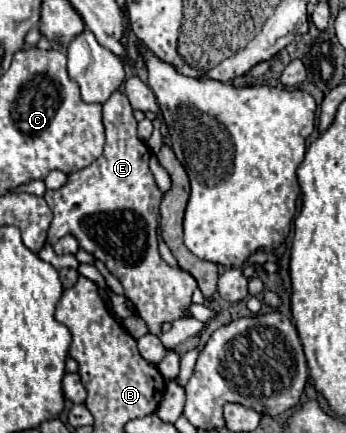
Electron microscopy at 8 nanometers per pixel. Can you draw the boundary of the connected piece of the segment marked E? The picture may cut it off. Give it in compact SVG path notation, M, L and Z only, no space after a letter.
M116 91L102 105L102 121L106 125L104 153L92 165L70 173L66 185L44 195L54 213L48 243L54 245L60 237L74 235L82 249L104 261L108 271L118 277L136 313L148 323L150 333L158 335L162 321L184 317L196 279L182 269L170 267L158 253L156 227L162 193L148 167L150 149L136 135L134 111L124 93Z

